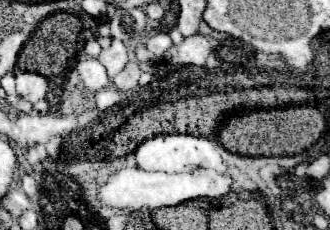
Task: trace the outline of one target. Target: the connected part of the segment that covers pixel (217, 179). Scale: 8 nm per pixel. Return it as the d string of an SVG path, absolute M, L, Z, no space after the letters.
M125 168L117 172L99 192L99 200L113 208L127 208L127 210L141 210L141 208L161 208L161 206L175 206L193 198L219 198L225 196L233 188L235 178L231 174L219 174L215 170L199 168L191 174L171 176L165 178L163 172L145 172L141 168Z

